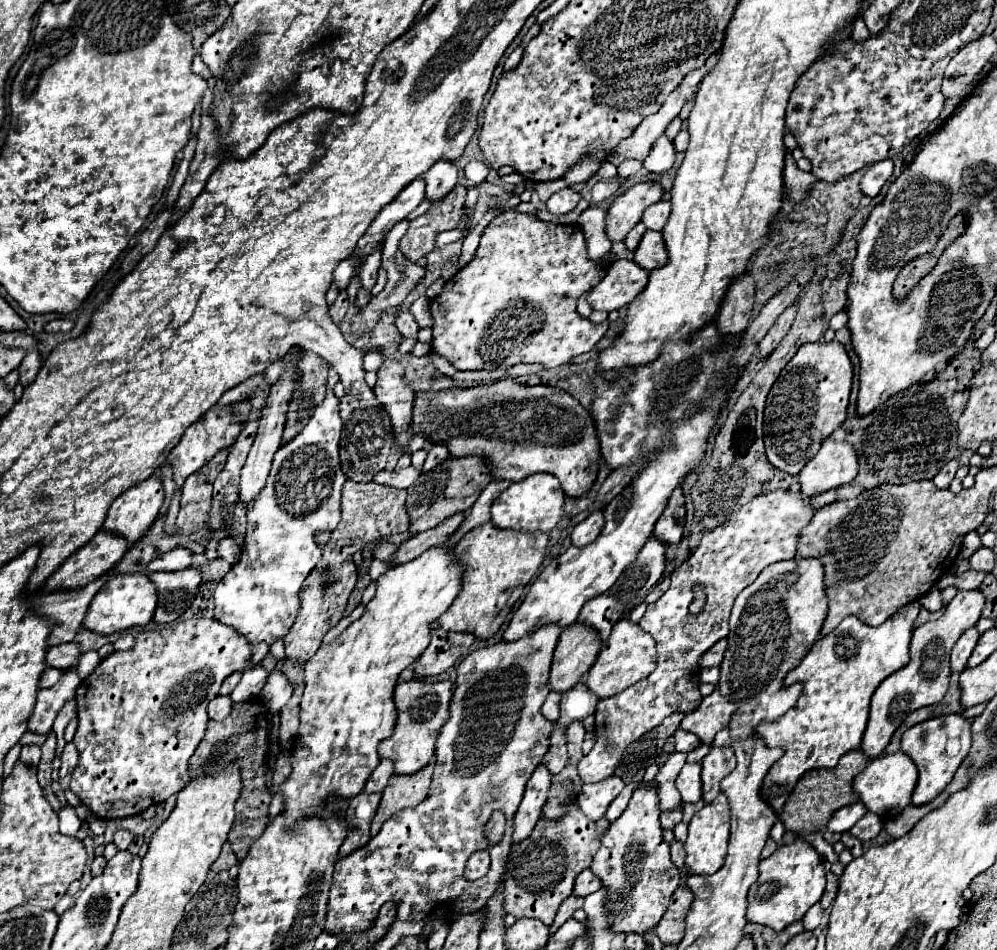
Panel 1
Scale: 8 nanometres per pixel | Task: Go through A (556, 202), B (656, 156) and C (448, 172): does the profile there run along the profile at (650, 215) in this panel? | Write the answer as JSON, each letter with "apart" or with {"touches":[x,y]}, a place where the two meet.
{"A":"apart","B":"apart","C":"apart"}

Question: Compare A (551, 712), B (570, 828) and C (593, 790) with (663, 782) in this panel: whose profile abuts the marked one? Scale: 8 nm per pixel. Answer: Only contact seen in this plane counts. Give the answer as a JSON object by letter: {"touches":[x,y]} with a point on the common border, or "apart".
{"A":"apart","B":"apart","C":"apart"}

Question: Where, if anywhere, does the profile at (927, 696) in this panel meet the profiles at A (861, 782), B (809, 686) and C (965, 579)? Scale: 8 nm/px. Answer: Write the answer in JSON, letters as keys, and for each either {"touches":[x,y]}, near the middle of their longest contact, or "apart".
{"A":{"touches":[875,757]},"B":{"touches":[880,684]},"C":{"touches":[969,589]}}

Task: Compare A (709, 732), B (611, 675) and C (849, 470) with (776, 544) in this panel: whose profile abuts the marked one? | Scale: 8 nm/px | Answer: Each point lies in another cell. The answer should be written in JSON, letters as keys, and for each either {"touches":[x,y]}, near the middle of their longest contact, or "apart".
{"A":{"touches":[696,708]},"B":{"touches":[648,674]},"C":{"touches":[802,492]}}

